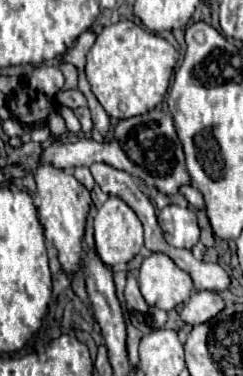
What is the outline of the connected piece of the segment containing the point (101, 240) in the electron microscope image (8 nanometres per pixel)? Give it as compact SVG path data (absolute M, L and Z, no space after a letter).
M117 196L99 208L93 218L95 246L103 264L127 264L143 248L143 226L137 214Z

